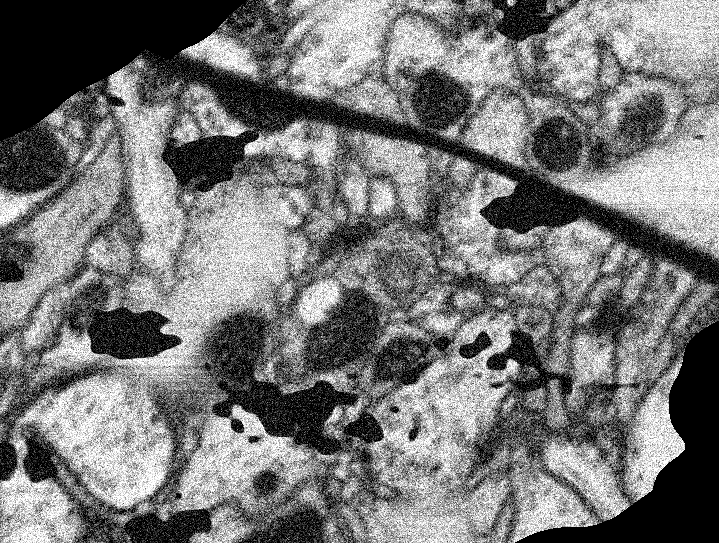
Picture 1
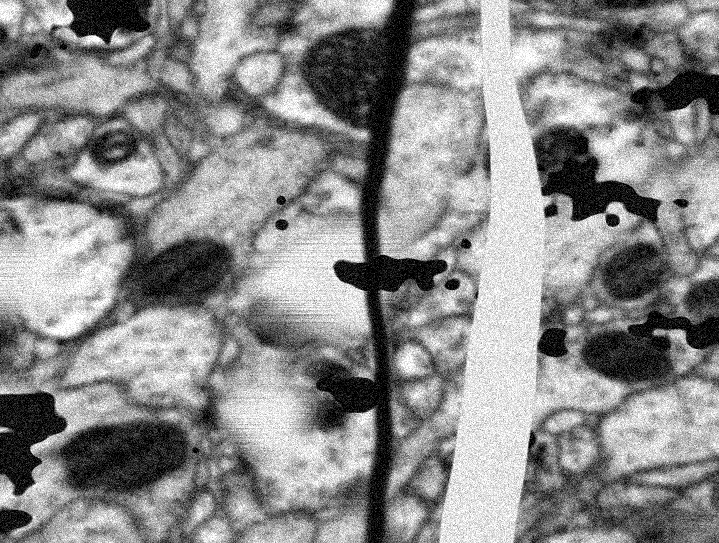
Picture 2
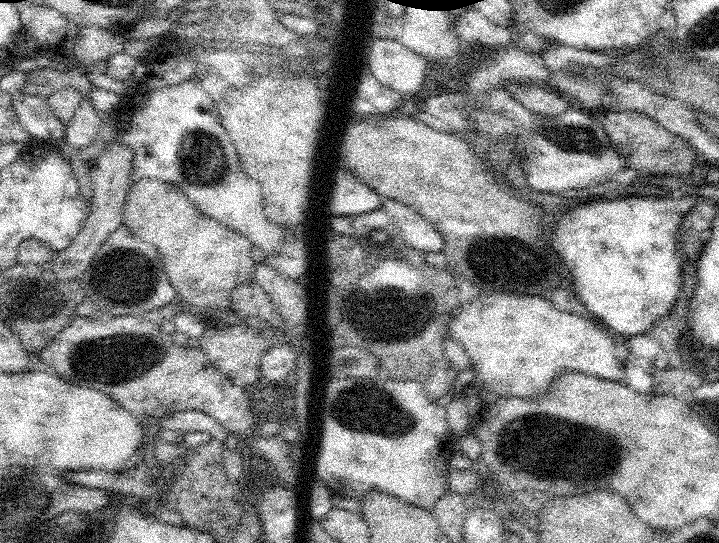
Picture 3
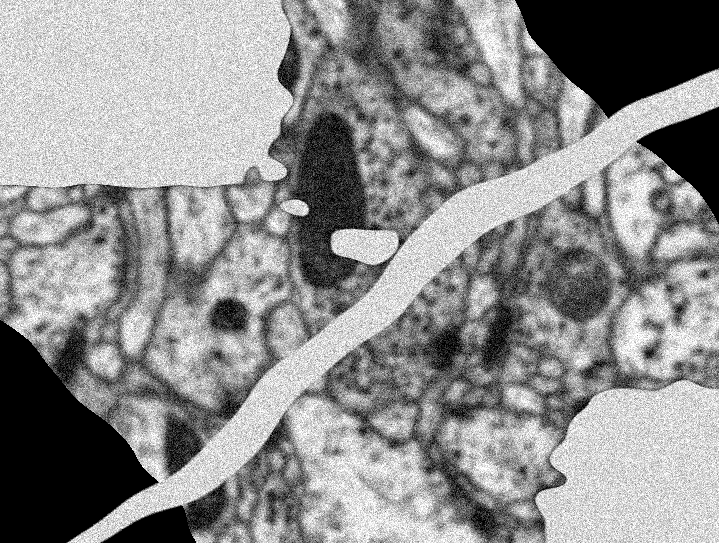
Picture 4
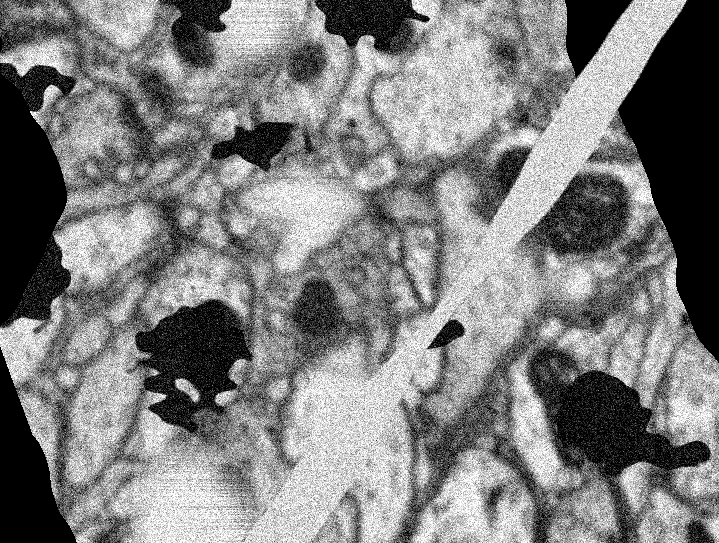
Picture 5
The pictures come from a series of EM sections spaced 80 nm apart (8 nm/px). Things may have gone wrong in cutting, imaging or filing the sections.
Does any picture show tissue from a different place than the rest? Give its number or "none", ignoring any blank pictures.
4

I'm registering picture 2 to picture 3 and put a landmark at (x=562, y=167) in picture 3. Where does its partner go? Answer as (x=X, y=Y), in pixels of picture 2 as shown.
(x=138, y=169)

